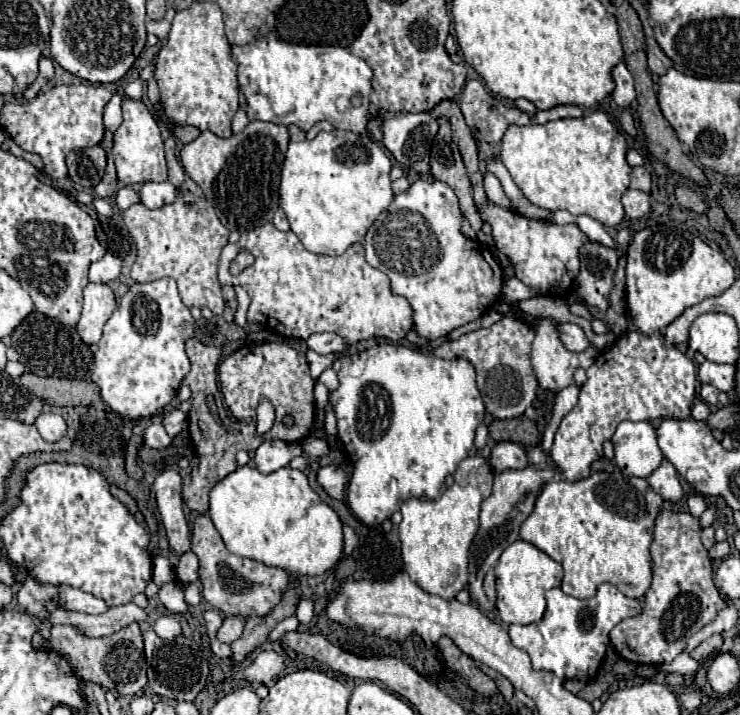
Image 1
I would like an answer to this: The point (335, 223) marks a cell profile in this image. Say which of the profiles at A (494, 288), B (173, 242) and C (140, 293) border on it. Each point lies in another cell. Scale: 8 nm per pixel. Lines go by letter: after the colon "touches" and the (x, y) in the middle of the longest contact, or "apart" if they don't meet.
A: touches (376, 219)
B: apart
C: apart

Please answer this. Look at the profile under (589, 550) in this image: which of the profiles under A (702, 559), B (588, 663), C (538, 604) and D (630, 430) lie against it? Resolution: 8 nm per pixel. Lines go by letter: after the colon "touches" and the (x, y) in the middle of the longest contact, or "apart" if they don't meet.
A: touches (650, 554)
B: touches (596, 592)
C: touches (548, 556)
D: touches (633, 476)

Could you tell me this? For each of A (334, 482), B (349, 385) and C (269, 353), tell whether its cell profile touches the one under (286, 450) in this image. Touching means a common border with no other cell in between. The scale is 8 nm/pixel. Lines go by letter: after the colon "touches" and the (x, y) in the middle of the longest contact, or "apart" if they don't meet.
A: apart
B: apart
C: touches (287, 442)

